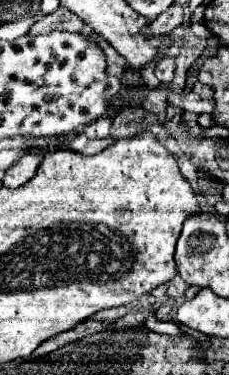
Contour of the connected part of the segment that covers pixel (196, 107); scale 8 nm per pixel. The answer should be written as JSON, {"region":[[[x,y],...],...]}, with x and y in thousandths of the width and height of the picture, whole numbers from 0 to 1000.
{"region":[[[729,243],[729,253],[738,253],[738,275],[764,280],[764,285],[790,285],[799,296],[843,296],[843,301],[869,301],[869,307],[930,296],[930,264],[895,269],[869,253],[852,253],[843,243],[825,243],[817,253],[790,253],[790,248],[764,248],[764,243]]]}

